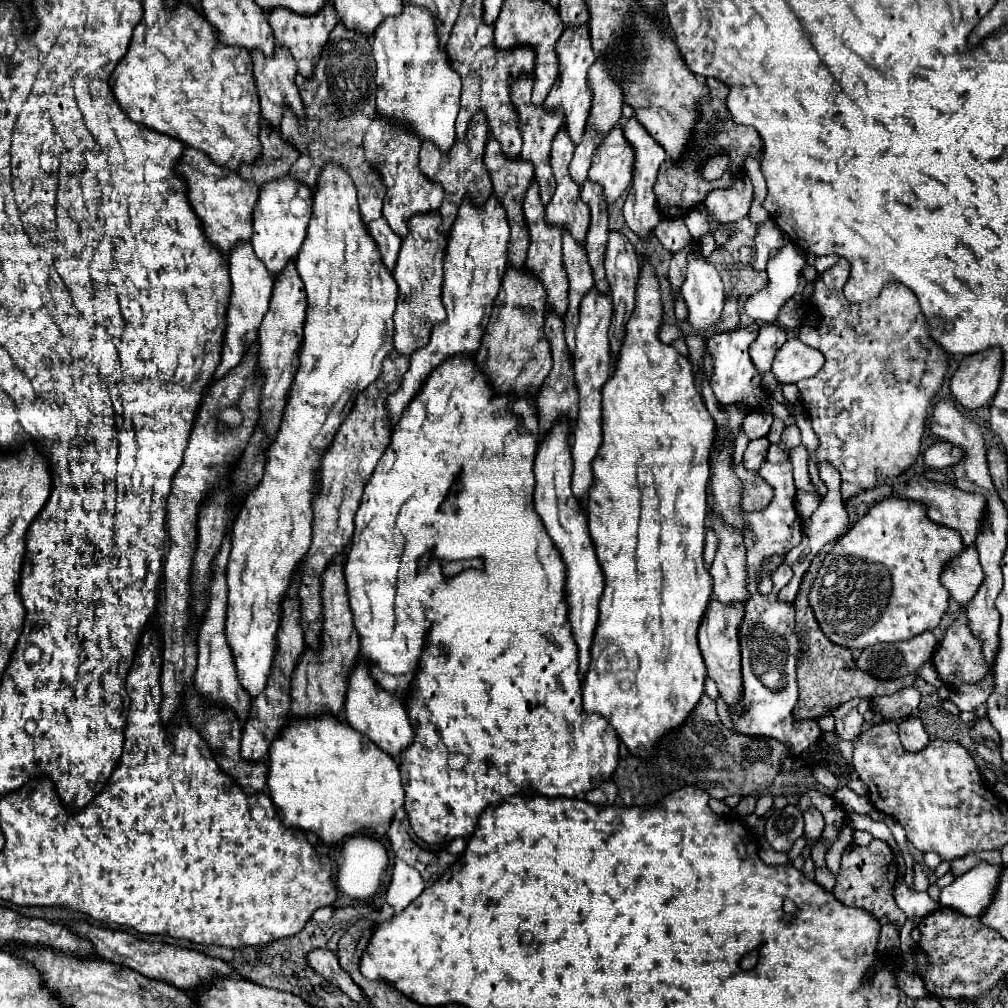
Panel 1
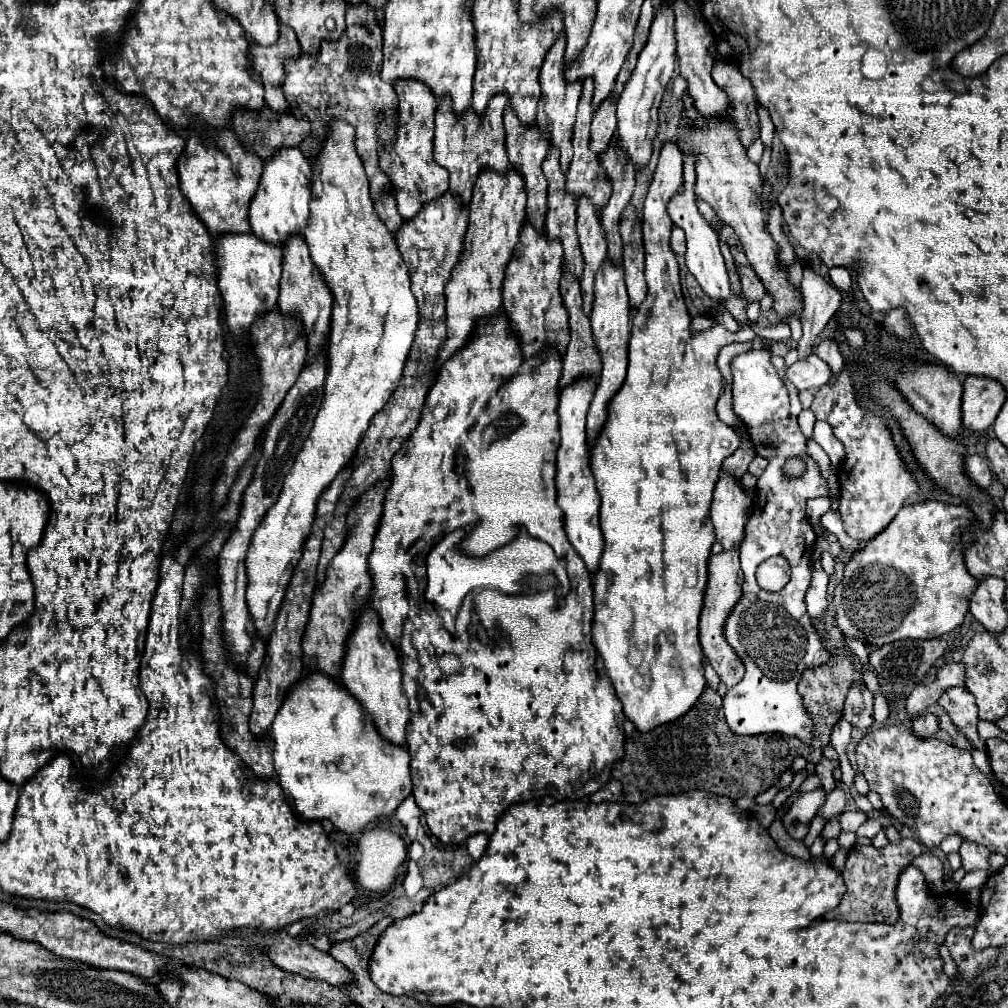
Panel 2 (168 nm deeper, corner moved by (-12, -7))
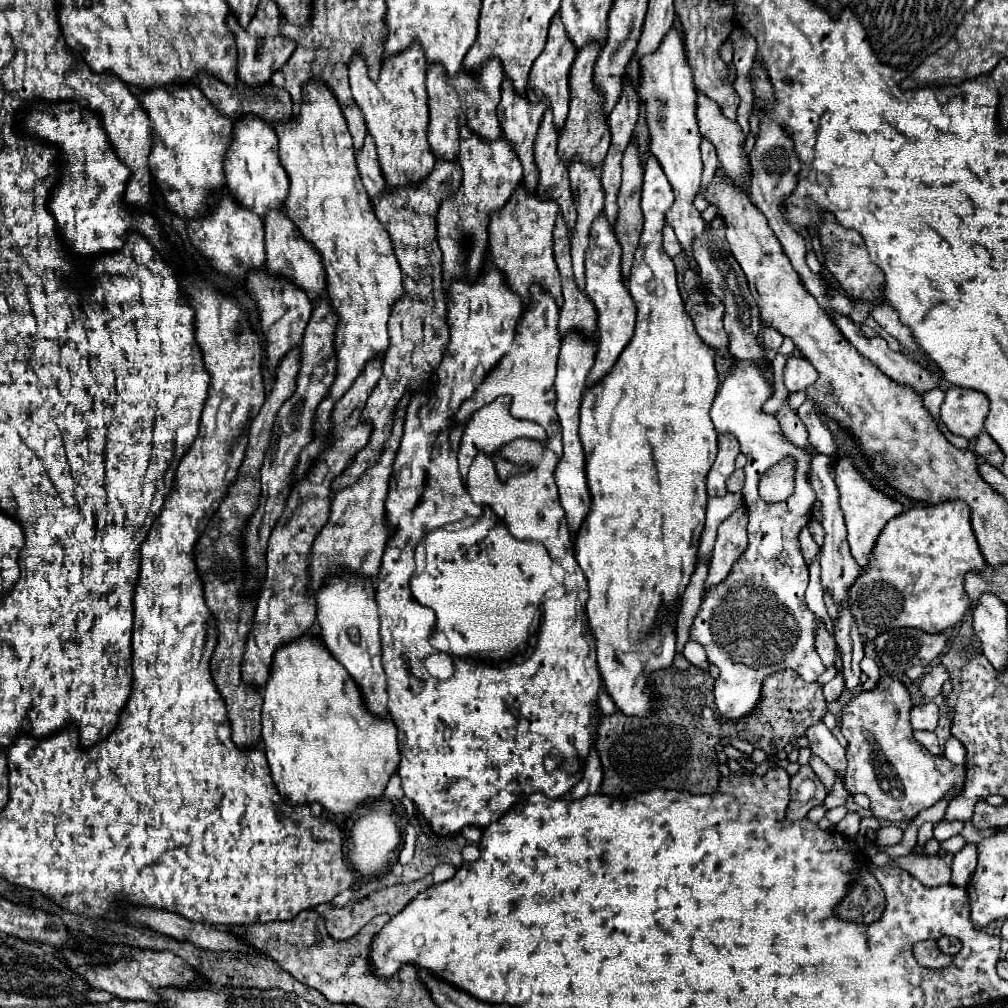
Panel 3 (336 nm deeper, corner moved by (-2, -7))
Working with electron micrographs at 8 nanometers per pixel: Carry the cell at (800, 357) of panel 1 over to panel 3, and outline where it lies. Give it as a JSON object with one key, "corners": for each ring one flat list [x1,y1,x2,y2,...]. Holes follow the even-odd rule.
{"corners":[[793,355,787,359,783,379,785,379,785,387,789,393,805,391,807,387,811,387,817,381,817,371,807,359]]}

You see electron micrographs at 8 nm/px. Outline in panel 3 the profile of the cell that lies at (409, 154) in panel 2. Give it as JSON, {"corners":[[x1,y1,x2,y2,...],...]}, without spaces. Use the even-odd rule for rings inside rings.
{"corners":[[413,43,403,53,387,57,381,65,377,81,373,81,367,75,365,55,361,51,357,51,351,57,347,69,351,79,353,99,363,111,367,129,377,143,377,155,385,181,389,183,391,189,399,185,419,183,425,175,429,175,429,171,435,165,435,155,431,153,427,143,427,117,429,117,427,91,425,91,427,59,423,49,417,43]]}

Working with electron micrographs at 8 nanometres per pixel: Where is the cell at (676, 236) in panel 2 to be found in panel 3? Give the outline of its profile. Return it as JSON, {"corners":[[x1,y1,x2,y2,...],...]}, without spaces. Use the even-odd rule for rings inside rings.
{"corners":[[665,225,665,229,663,229,663,249,667,251,669,257,675,257,675,255,679,255,683,251,681,243,677,241,677,237,673,235,673,229,669,225]]}

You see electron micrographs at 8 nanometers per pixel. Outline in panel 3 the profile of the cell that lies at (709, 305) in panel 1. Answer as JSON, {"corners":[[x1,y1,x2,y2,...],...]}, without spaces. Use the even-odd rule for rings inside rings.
{"corners":[[671,27,671,31,661,39,661,45,657,47,657,51,653,51,651,55,643,55,639,59,639,67,641,67,639,69,641,71,639,99,641,103,645,103,647,127,651,135,649,151,659,161,675,193,675,203,665,213,665,219,667,219,667,225,675,229,677,239,681,241,683,251,687,253,687,261,691,263,693,269,697,269,697,263,691,257,691,241,697,235,701,235,701,231,705,229,705,221,693,205,693,199,701,183,701,171,703,171,701,153,699,153,701,131,699,131,697,117,695,117,697,87,693,83,693,73,687,63,681,29]]}

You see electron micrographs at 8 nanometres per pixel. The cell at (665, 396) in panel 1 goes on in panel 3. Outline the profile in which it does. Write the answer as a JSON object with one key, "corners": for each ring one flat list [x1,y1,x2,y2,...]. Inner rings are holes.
{"corners":[[649,155,647,163,645,163,645,183,643,183,643,195,641,195,641,209,643,209,643,217,645,217,645,227,643,227,643,233,641,233,641,241,639,241,639,247,635,252,629,276,629,291,631,291,631,297,637,305,635,335,633,335,631,343,623,349,623,353,619,355,619,359,611,367,611,371,601,381,597,381,597,383,593,383,591,387,585,389,583,401,581,401,579,435,581,435,581,443,585,447,585,461,587,461,585,473,587,473,589,493,591,493,591,511,583,519,579,531,575,533,575,559,579,561,583,573,589,581,589,589,591,589,589,601,587,601,587,615,589,615,591,631,593,631,595,643,597,643,599,671,601,671,603,683,605,683,611,699,615,701,619,711,625,711,625,715,645,715,645,707,649,707,649,699,645,699,645,675,649,671,665,669,673,663,675,629,669,625,669,621,663,621,661,627,655,625,657,609,659,609,661,603,669,607,673,603,673,599,677,599,677,595,683,595,683,591,685,591,685,587,687,587,687,583,689,583,689,579,695,571,699,537,701,537,703,527,705,527,705,511,707,511,705,479,707,479,707,473,709,473,709,469,715,461,715,455,717,455,717,433,715,433,715,427,709,419,709,409,711,409,711,403,715,399,717,385,719,385,719,375,717,375,717,371,713,371,713,351,709,351,709,347,705,347,705,343,701,343,701,337,697,335,693,321,685,311,685,303,683,303,683,299,679,295,679,287,677,287,675,265,673,265,671,257,663,251,663,245,661,245,661,229,665,227,665,211,671,205,673,205,673,189,669,187,669,181,665,179,661,165]]}

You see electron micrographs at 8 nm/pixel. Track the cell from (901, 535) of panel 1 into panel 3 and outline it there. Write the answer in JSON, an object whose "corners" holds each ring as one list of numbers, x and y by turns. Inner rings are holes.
{"corners":[[945,501,939,505,917,505,897,519,891,519,877,539,877,551,873,551,873,567,863,571,857,583,853,583,853,615,859,623,861,637,873,641,881,631,893,627,917,627,927,633,939,633,957,625,965,611,971,607,969,597,963,591,963,577,969,571,981,573,985,559,979,551,977,539,971,529,971,513,963,501]]}

